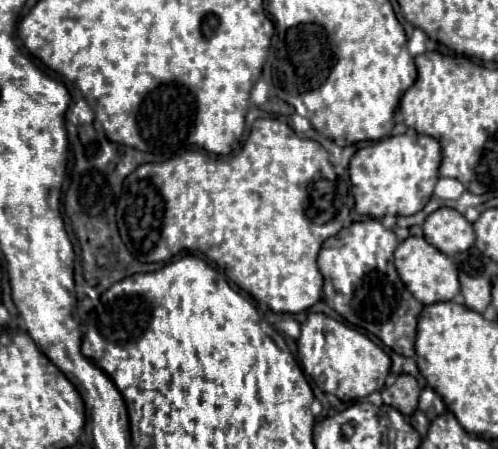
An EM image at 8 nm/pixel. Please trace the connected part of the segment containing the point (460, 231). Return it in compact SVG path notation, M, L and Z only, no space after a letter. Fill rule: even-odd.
M439 208L429 214L423 224L423 232L425 240L447 256L469 250L475 242L471 222L467 222L465 216L453 208Z

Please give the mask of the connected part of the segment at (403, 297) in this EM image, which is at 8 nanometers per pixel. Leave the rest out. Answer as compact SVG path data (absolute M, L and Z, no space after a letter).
M369 218L363 222L353 222L349 228L343 228L337 236L323 242L319 252L319 270L325 278L323 286L323 300L341 314L347 322L351 322L357 328L363 328L377 336L387 348L401 356L415 356L415 328L417 328L417 316L423 310L423 304L413 298L413 294L405 288L403 280L399 278L395 264L393 264L393 252L397 248L399 240L393 230L385 228L379 220Z

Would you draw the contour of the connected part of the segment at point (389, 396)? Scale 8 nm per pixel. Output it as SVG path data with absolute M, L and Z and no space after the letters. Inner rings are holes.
M399 374L393 386L387 386L383 392L383 404L397 408L403 416L411 416L417 410L419 384L409 374Z

